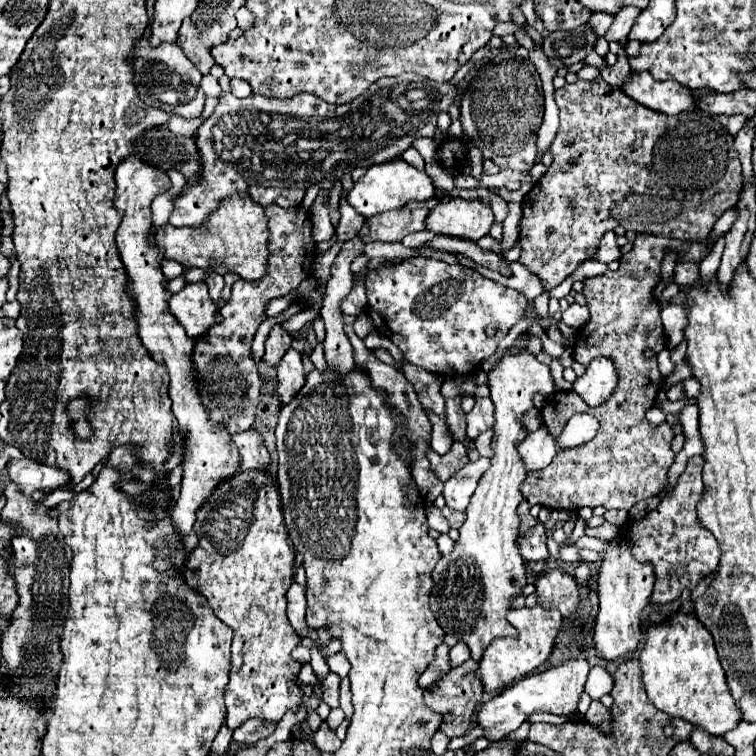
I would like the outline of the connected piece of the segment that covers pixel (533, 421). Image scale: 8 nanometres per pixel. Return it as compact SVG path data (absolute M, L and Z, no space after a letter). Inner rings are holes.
M535 407L531 408L529 410L529 415L523 417L523 425L529 427L529 433L539 429L542 425L540 411Z

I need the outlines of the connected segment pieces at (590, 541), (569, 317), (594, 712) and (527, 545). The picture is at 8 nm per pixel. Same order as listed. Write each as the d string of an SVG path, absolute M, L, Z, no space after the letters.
M583 535L575 545L577 545L577 547L581 547L581 549L593 549L593 551L603 553L603 551L607 551L609 541L599 539L599 537L587 537L587 535Z
M573 303L573 305L569 305L569 309L563 313L563 323L569 325L569 327L573 327L573 329L581 329L587 321L589 321L589 307L587 307L587 305Z
M591 701L589 705L589 711L585 713L585 721L591 723L593 727L599 727L599 731L603 733L609 733L611 725L613 725L613 719L611 719L611 709L607 709L601 701Z
M537 523L531 531L527 531L525 537L517 539L519 543L519 551L523 555L525 561L541 561L549 557L547 551L547 531L543 527L543 523Z

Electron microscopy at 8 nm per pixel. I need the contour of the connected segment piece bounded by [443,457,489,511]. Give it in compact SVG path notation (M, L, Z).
M481 457L475 463L467 463L465 467L461 467L455 475L451 475L445 481L443 497L449 507L453 507L457 511L465 511L481 475L485 473L485 467L489 467L489 459Z

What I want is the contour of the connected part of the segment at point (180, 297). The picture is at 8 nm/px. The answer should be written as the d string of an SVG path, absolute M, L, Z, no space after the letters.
M203 281L187 283L179 293L175 293L169 299L169 311L185 327L191 339L205 335L209 325L217 321L217 307L213 305Z

